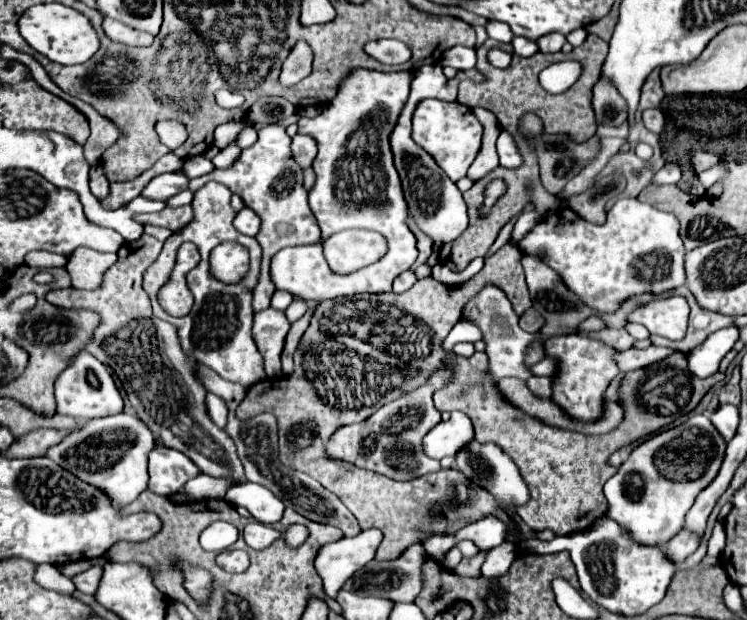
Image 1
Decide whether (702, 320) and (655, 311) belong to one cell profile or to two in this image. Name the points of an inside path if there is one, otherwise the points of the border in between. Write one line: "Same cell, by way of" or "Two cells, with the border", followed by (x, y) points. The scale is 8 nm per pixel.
Two cells, with the border (652, 337), (661, 336), (661, 338), (678, 342), (682, 341), (687, 333), (690, 315), (690, 307), (687, 300), (679, 296), (662, 297)

